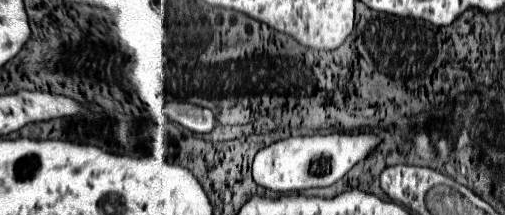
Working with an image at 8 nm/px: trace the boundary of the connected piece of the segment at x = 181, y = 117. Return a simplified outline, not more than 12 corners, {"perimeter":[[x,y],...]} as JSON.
{"perimeter":[[167,103],[171,121],[195,133],[211,133],[217,119],[211,109],[191,103]]}

